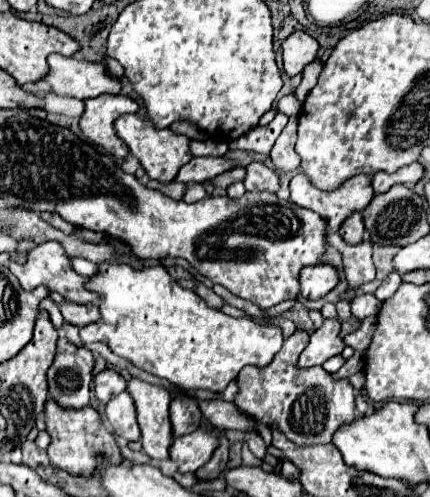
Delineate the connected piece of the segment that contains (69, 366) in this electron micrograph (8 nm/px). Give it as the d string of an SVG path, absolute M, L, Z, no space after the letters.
M63 334L57 340L57 356L47 372L49 398L65 410L89 404L93 354L85 346L71 344Z

